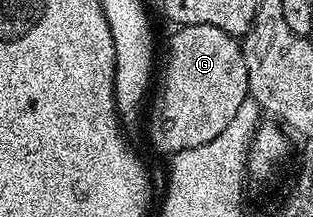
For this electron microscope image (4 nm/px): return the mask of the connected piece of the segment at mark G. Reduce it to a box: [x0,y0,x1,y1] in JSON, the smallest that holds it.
[144,23,250,157]

